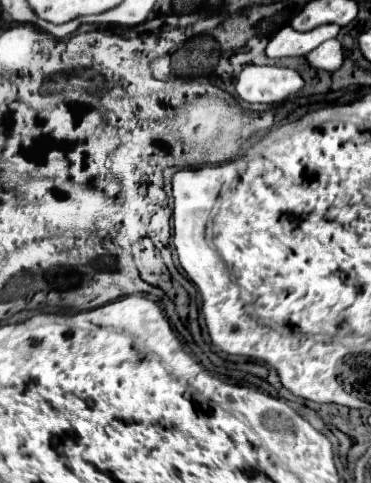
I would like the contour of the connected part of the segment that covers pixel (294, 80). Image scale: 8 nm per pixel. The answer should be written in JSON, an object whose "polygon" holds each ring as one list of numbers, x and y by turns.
{"polygon":[[246,66,236,82,236,92,246,102,282,104,294,92,302,90,304,80,292,68,282,66]]}

